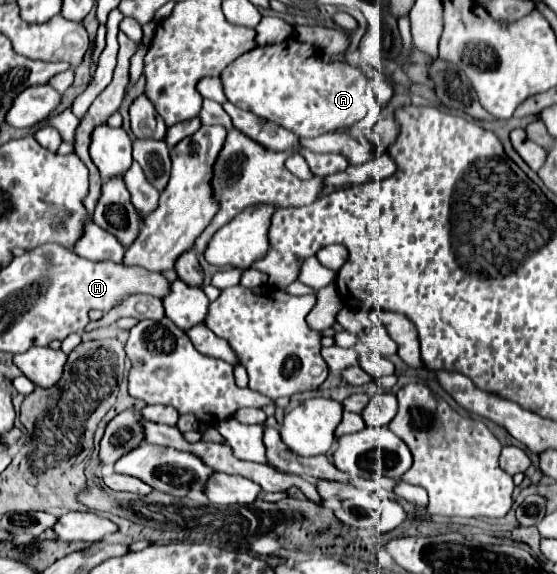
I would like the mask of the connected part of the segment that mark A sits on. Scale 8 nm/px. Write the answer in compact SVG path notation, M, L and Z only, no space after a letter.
M294 37L244 53L222 71L220 81L218 77L206 77L198 83L198 91L218 103L226 103L228 97L236 107L278 123L298 137L318 137L346 129L366 115L368 77L346 61L328 61L312 43Z

